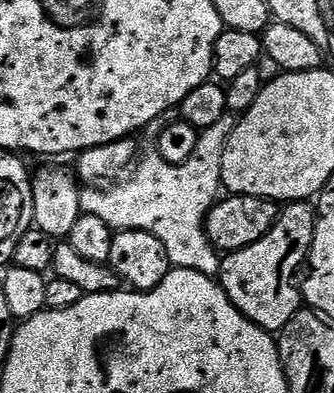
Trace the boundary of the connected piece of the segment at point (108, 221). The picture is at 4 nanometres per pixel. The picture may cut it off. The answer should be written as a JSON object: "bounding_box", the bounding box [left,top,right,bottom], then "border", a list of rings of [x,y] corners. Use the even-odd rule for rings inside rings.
{"bounding_box":[81,115,236,278],"border":[[[228,115],[221,118],[217,123],[213,123],[213,127],[202,130],[199,134],[199,142],[197,143],[197,147],[193,147],[193,155],[185,163],[181,163],[180,165],[165,163],[165,159],[161,159],[161,155],[158,151],[151,151],[151,153],[145,154],[144,157],[142,154],[142,156],[134,162],[133,172],[126,179],[123,179],[128,179],[128,181],[120,180],[118,183],[115,183],[120,183],[120,185],[115,185],[112,189],[103,189],[107,187],[84,188],[81,192],[81,207],[83,208],[83,213],[95,215],[97,219],[104,221],[105,224],[113,231],[118,231],[121,229],[124,229],[125,231],[149,231],[149,235],[154,235],[155,238],[161,239],[161,243],[165,243],[165,251],[169,251],[169,263],[172,267],[176,269],[192,269],[193,271],[197,271],[206,277],[218,278],[221,254],[219,250],[212,245],[210,239],[207,238],[207,230],[205,226],[207,224],[207,213],[213,208],[213,206],[215,206],[215,202],[220,200],[221,197],[221,186],[223,184],[223,156],[225,155],[225,147],[229,143],[229,135],[233,132],[233,130],[235,130],[235,122],[236,118]]]}

